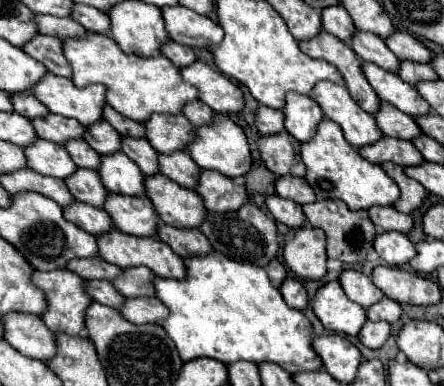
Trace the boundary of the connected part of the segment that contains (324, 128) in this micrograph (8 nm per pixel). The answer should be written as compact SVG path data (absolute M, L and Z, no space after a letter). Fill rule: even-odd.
M323 119L317 125L315 135L309 141L301 143L301 161L305 163L305 181L315 191L317 199L341 199L351 209L369 209L373 205L393 205L399 197L395 181L383 173L379 165L363 159L355 147L343 139L337 123Z

